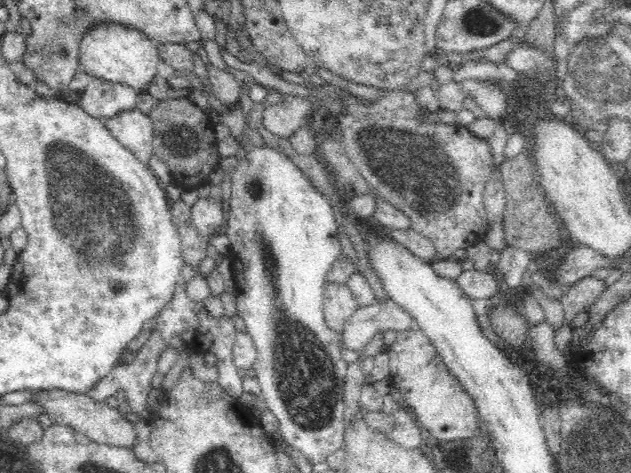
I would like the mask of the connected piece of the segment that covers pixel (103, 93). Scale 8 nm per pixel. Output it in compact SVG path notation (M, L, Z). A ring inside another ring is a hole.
M92 77L78 101L79 107L99 121L136 108L139 91L122 83Z

